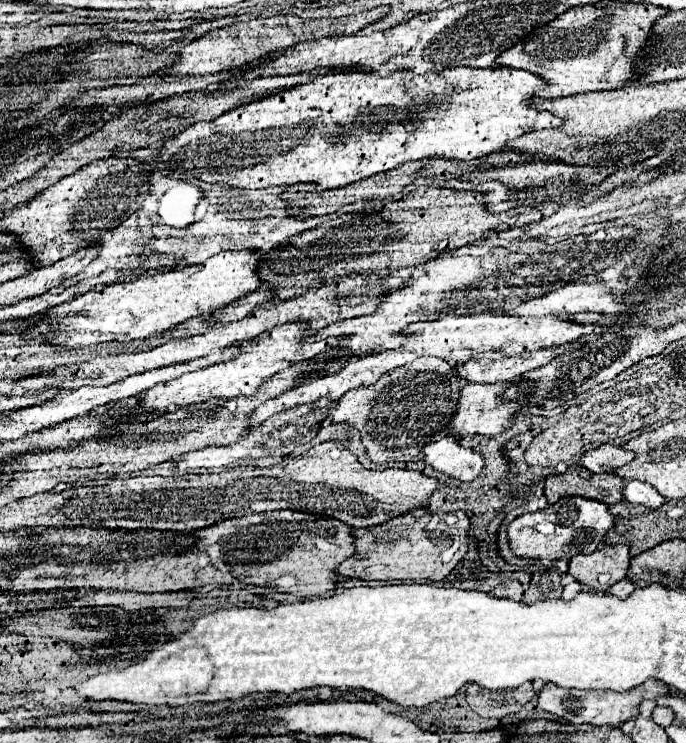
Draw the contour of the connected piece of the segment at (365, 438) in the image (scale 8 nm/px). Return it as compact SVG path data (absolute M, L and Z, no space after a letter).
M420 358L412 364L396 368L372 386L360 386L346 392L338 404L328 412L332 424L350 422L360 432L366 454L376 464L422 460L420 446L432 442L434 434L444 434L456 402L460 398L460 384L454 376L454 366L440 358Z

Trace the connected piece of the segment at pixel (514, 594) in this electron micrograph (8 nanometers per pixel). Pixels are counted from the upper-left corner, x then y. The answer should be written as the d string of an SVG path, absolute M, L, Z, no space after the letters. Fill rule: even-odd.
M512 580L512 582L502 582L496 586L496 590L492 592L496 598L508 598L508 600L522 600L522 594L524 594L524 588L520 582Z

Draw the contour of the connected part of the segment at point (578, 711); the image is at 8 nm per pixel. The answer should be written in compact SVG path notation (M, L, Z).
M648 680L628 692L612 692L612 690L568 690L556 684L546 684L540 690L538 706L558 718L568 720L570 724L592 724L592 726L622 726L626 720L636 718L638 706L642 700L656 700L660 696L668 696L670 688L660 680Z

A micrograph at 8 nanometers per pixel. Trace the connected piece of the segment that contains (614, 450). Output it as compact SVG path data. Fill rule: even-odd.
M604 444L600 448L588 450L582 458L582 466L594 474L602 474L602 472L612 472L618 466L624 466L628 462L634 460L634 454L620 448L620 446L612 446L612 444Z

